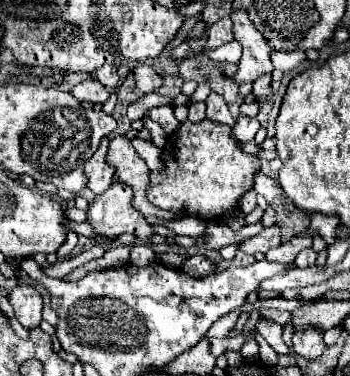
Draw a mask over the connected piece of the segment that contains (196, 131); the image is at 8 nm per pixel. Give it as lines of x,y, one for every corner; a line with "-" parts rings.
206,118
196,124
186,120
166,138
162,168
150,170
148,200
162,210
174,210
182,216
224,220
238,210
238,202
252,188
258,168
258,158
238,148
236,138
230,136
230,126

